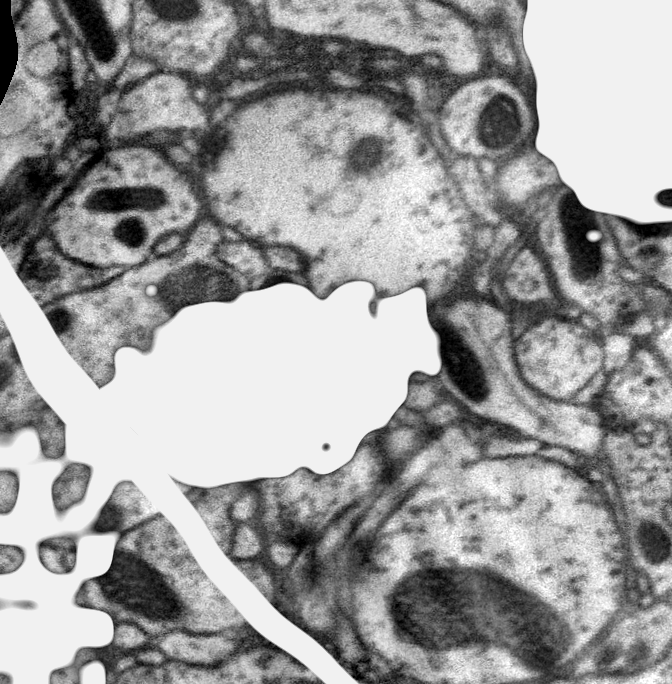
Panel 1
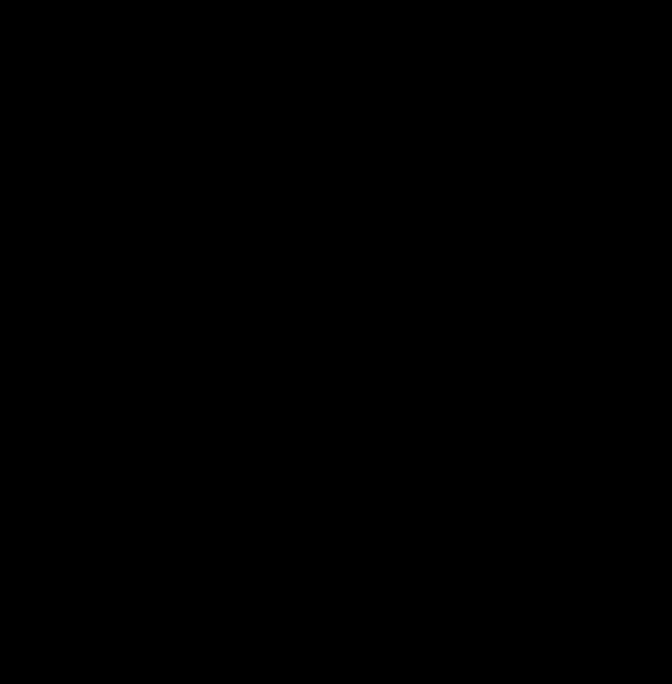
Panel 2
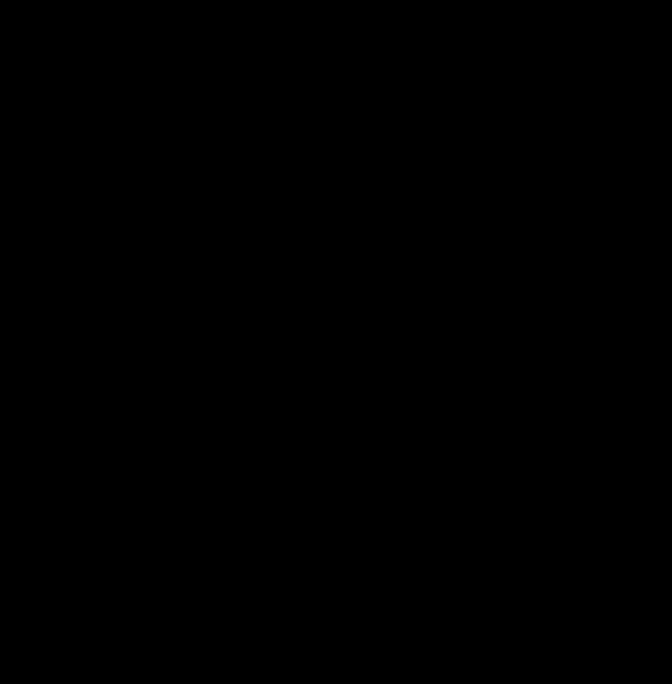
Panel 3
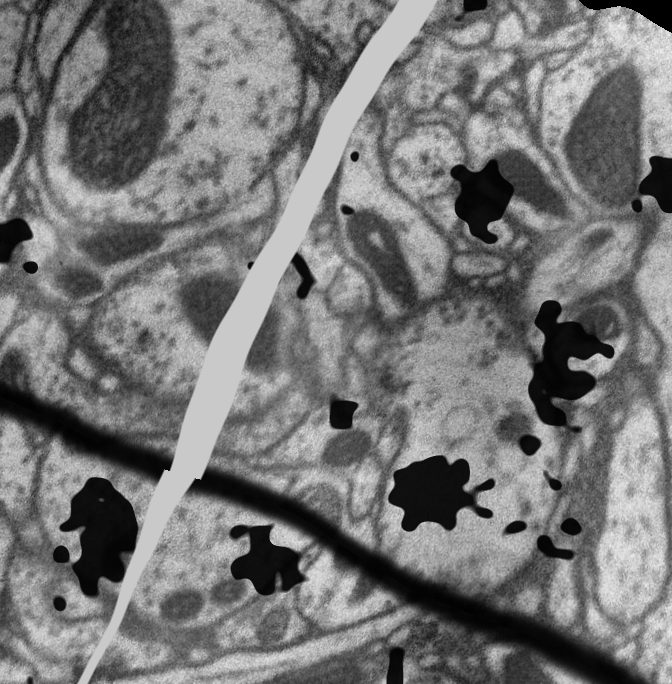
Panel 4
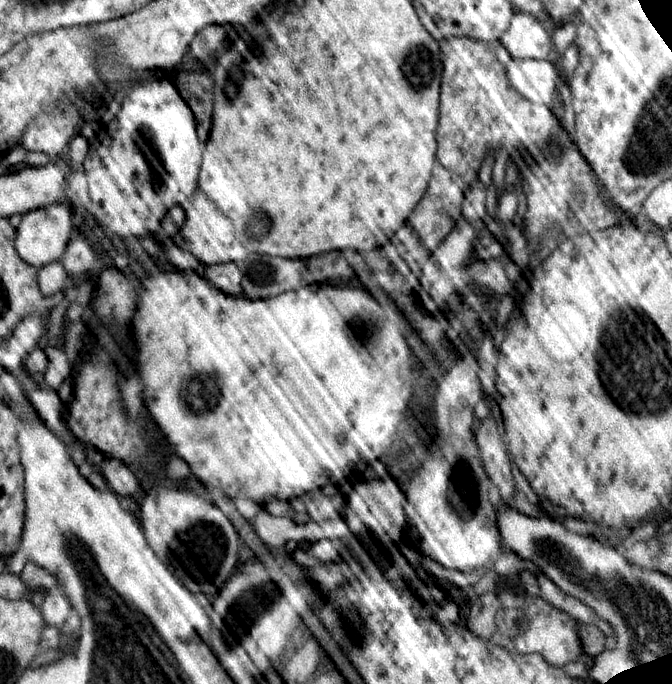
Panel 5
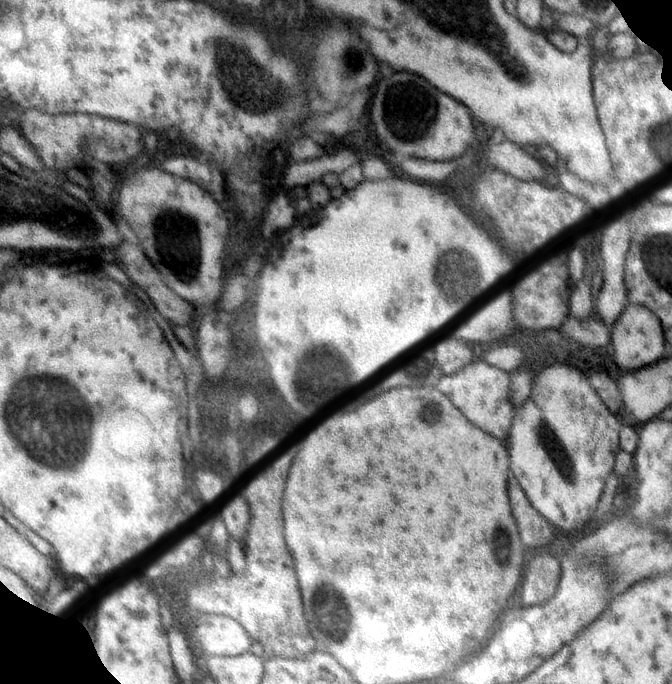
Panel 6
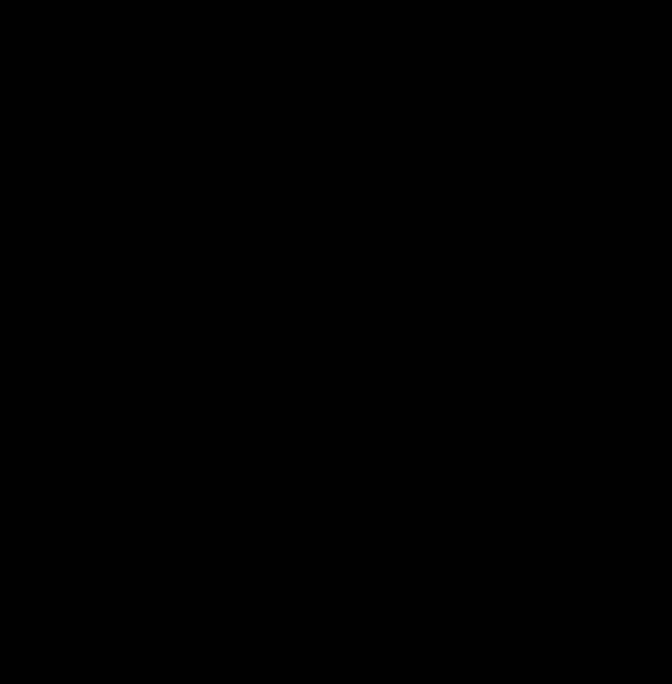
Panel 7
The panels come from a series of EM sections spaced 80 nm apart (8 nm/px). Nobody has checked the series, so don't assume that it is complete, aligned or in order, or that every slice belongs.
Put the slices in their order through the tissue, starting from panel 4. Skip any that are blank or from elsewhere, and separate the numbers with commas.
4, 1, 5, 6

